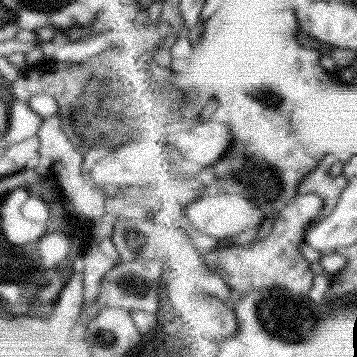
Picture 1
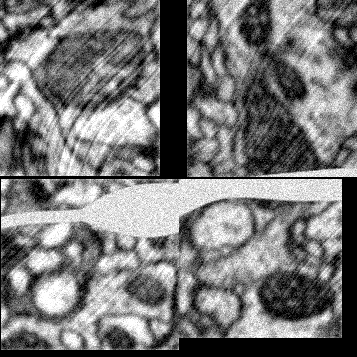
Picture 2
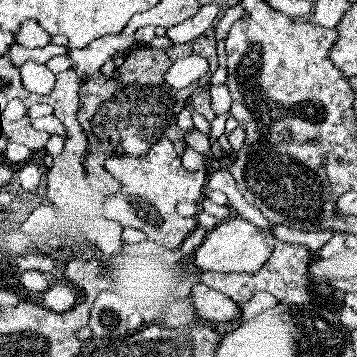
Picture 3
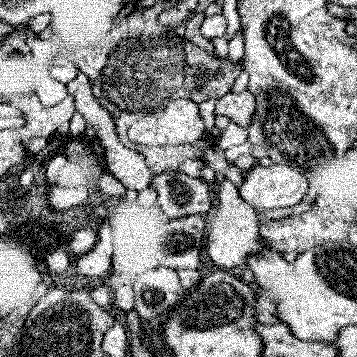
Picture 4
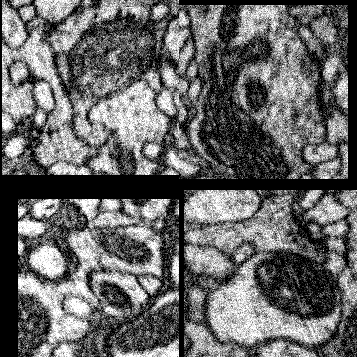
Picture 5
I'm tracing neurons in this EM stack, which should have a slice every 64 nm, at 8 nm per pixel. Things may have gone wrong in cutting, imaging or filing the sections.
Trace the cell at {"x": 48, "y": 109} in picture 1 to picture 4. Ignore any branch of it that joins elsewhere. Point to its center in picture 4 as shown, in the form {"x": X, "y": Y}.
{"x": 64, "y": 75}

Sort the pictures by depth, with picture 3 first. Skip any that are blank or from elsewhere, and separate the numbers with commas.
3, 5, 2, 4, 1

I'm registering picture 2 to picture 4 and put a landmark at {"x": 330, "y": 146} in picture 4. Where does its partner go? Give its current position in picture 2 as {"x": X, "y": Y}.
{"x": 308, "y": 158}

